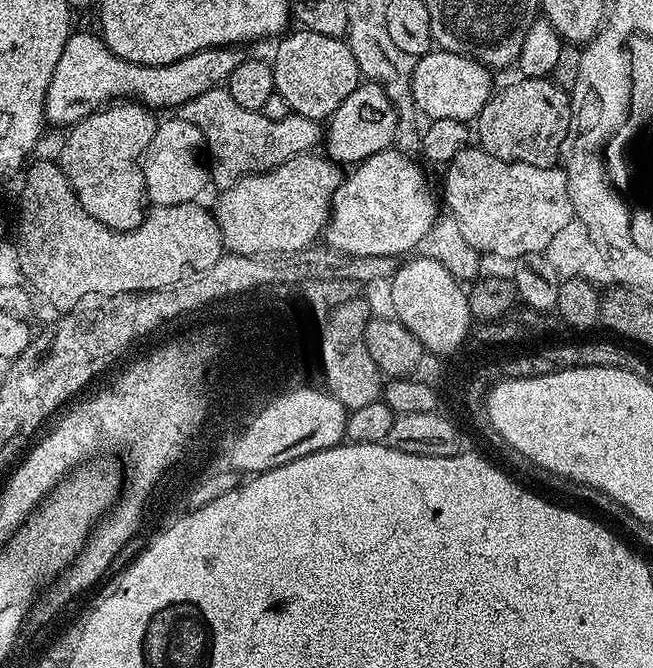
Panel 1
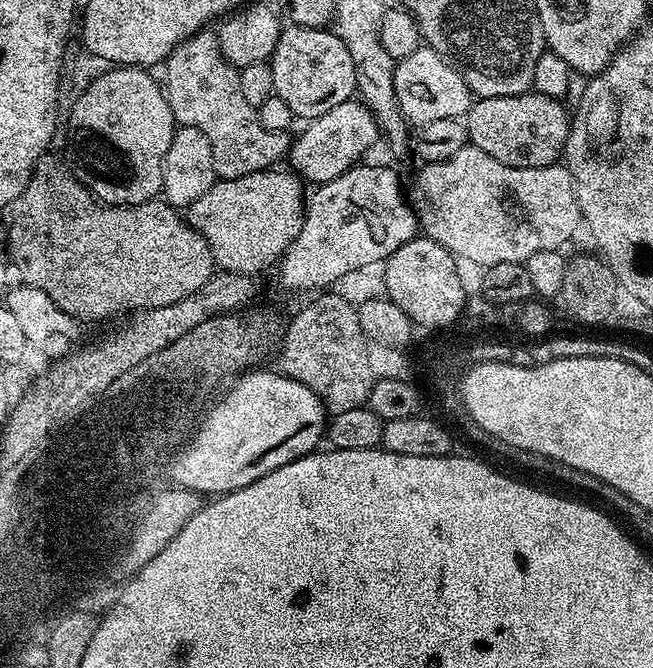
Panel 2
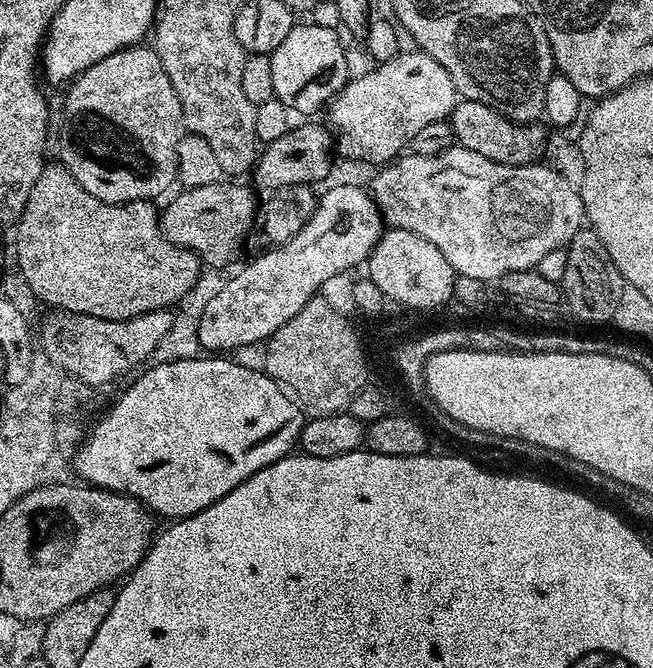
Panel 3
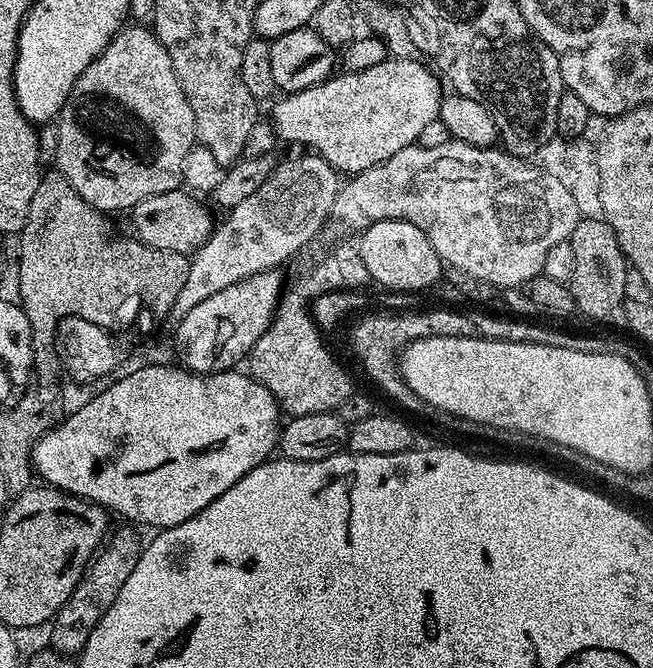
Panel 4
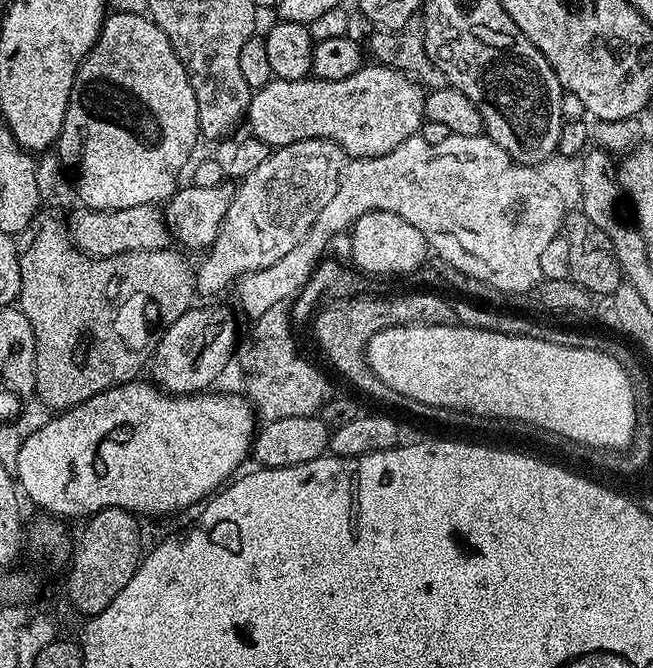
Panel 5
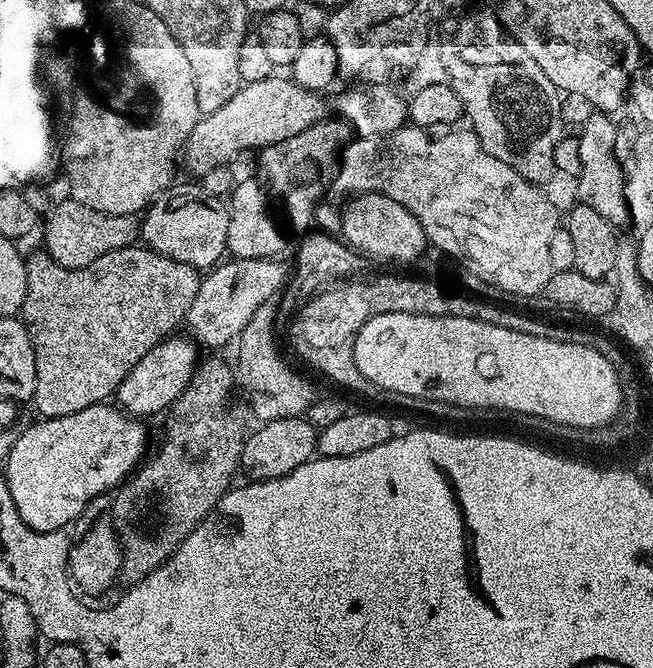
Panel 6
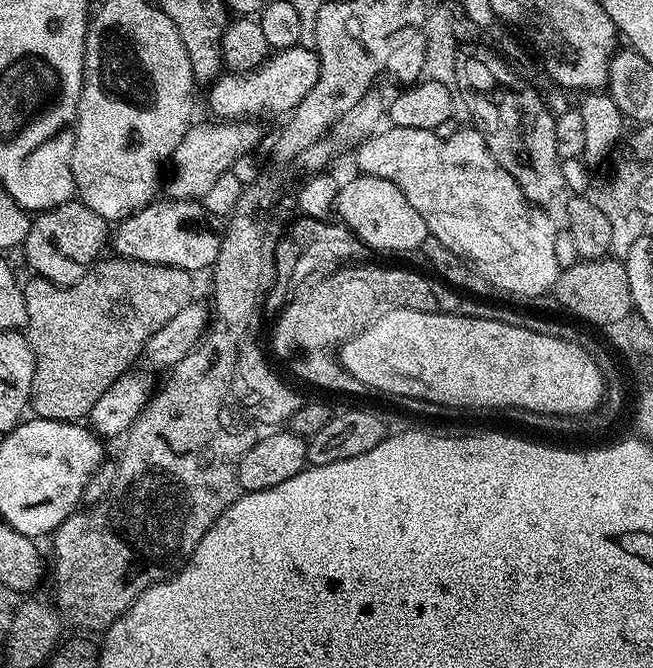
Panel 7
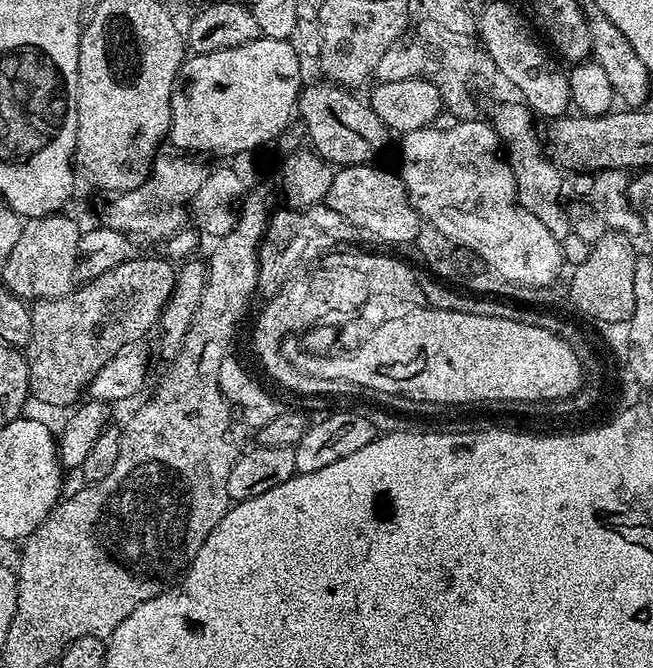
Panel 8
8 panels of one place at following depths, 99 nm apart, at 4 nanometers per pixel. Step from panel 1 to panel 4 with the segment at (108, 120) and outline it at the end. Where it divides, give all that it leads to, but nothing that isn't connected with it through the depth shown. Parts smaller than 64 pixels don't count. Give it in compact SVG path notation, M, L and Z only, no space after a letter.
M125 26L116 37L82 70L74 90L60 111L56 128L56 164L59 175L74 186L86 203L105 214L131 210L138 202L154 194L175 192L184 183L182 162L186 154L196 147L194 110L182 94L174 62L166 54L166 46L148 26Z

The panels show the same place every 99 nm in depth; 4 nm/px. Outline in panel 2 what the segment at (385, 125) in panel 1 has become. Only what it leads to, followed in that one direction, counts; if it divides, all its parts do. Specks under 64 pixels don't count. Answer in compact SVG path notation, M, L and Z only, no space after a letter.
M353 98L334 106L334 110L326 110L316 120L307 121L300 132L300 137L291 141L286 157L291 171L300 177L301 181L312 186L319 186L338 178L346 170L356 167L363 161L370 146L381 139L380 126L376 123L375 114L361 102Z

